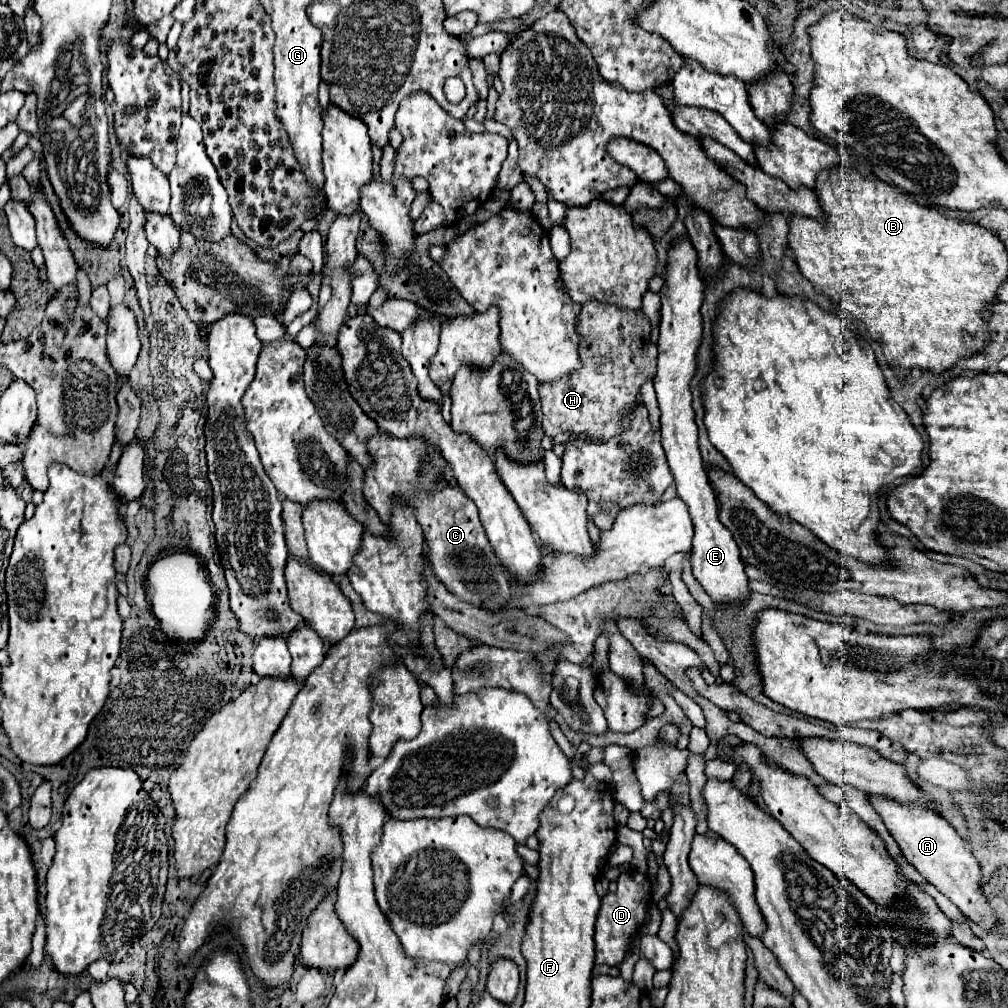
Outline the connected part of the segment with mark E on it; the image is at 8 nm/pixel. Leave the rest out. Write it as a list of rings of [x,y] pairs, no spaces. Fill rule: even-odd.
[[[679,240],[673,244],[669,250],[669,264],[667,264],[667,276],[665,276],[665,286],[659,292],[661,296],[661,334],[659,334],[659,356],[657,356],[657,374],[653,378],[657,400],[659,400],[659,410],[661,410],[661,444],[669,462],[669,468],[675,476],[677,484],[677,494],[679,498],[689,506],[689,514],[695,524],[695,536],[693,536],[693,556],[691,556],[691,566],[693,566],[693,576],[699,580],[699,584],[707,590],[713,602],[723,604],[723,602],[739,602],[749,596],[749,580],[743,570],[743,560],[739,556],[739,546],[735,544],[731,532],[719,522],[717,516],[717,500],[715,492],[707,480],[705,466],[701,462],[699,446],[697,446],[697,424],[695,424],[695,414],[691,408],[693,396],[691,396],[691,380],[695,376],[697,368],[697,348],[701,344],[703,336],[703,318],[701,318],[701,302],[703,302],[703,282],[699,280],[697,274],[697,252],[691,246],[691,242]]]

